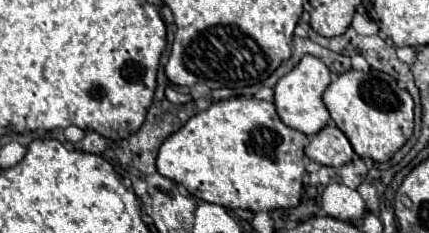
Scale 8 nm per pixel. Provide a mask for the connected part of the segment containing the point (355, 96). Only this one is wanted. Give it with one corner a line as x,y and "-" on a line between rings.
351,69
331,81
323,93
323,103
335,125
347,133
347,139
359,157
389,161
413,135
413,97
387,73

